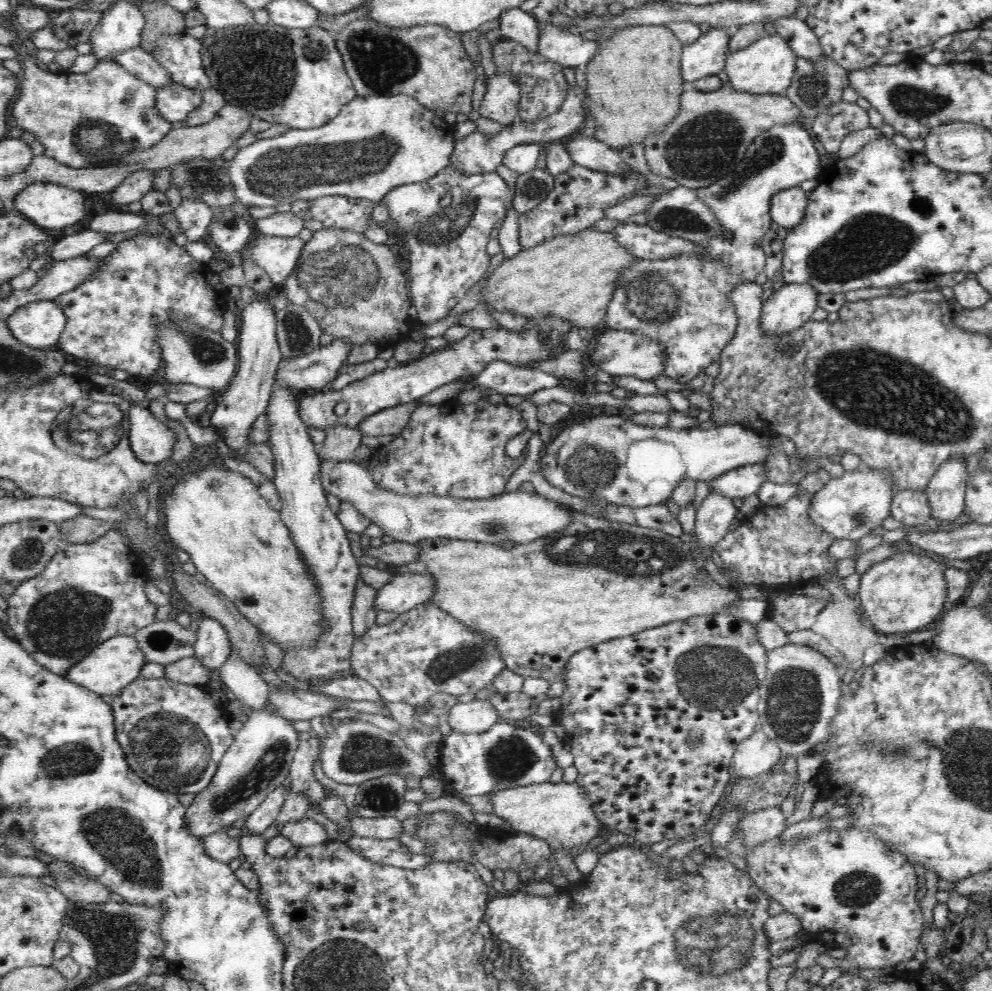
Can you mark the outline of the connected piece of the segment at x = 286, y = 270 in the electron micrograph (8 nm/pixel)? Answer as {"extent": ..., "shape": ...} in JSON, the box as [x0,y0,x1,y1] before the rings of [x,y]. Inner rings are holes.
{"extent":[246,235,305,286],"shape":[[[259,235],[252,237],[246,248],[256,265],[260,266],[278,286],[298,266],[305,242],[299,237]]]}

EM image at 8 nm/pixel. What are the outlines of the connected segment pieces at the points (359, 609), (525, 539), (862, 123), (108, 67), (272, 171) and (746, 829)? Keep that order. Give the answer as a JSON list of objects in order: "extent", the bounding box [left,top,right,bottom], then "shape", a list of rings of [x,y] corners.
[{"extent":[352,577,378,638],"shape":[[[361,577],[356,582],[356,594],[352,610],[353,637],[360,638],[364,632],[368,632],[375,625],[378,611],[374,609],[376,604],[377,589],[366,584]]]},{"extent":[321,461,573,545],"shape":[[[322,461],[321,480],[326,495],[332,494],[341,502],[354,504],[358,513],[378,525],[384,535],[414,545],[432,538],[474,540],[496,545],[502,545],[505,541],[512,541],[516,545],[528,544],[548,534],[564,532],[572,524],[570,512],[573,510],[564,510],[564,505],[547,500],[536,492],[528,494],[517,490],[483,500],[435,496],[430,493],[402,496],[386,488],[379,488],[369,470],[352,461]]]},{"extent":[810,100,870,155],"shape":[[[842,100],[816,116],[810,125],[824,150],[836,155],[848,134],[870,127],[870,116],[858,103]]]},{"extent":[11,58,172,168],"shape":[[[24,58],[24,74],[19,80],[19,95],[11,106],[11,127],[20,127],[34,134],[44,146],[46,156],[70,168],[92,168],[103,164],[119,163],[135,148],[149,149],[171,132],[172,124],[160,117],[155,107],[157,89],[130,74],[114,61],[99,62],[86,74],[52,73],[38,68],[37,61]]]},{"extent":[226,96,456,209],"shape":[[[357,96],[344,104],[337,115],[320,128],[289,129],[281,136],[255,139],[239,149],[226,170],[238,202],[249,209],[330,195],[368,199],[377,204],[393,188],[426,182],[449,166],[456,142],[455,125],[437,118],[434,110],[422,106],[413,96]]]},{"extent":[735,804,786,848],"shape":[[[778,804],[755,813],[747,813],[736,824],[735,832],[742,832],[744,835],[745,848],[758,846],[764,844],[766,840],[772,840],[774,836],[779,836],[786,827],[784,826],[786,818]]]}]

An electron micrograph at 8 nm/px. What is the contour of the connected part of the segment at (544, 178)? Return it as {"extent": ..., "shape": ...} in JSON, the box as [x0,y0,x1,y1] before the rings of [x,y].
{"extent":[512,168,555,214],"shape":[[[536,168],[518,176],[512,208],[516,209],[518,214],[535,209],[554,188],[554,185],[555,177],[547,169]]]}

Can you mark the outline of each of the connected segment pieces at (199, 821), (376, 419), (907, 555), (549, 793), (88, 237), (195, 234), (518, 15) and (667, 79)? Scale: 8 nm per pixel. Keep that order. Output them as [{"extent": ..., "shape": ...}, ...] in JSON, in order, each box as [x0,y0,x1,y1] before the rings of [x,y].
[{"extent":[185,706,300,837],"shape":[[[264,706],[252,711],[247,722],[235,727],[234,744],[222,757],[211,783],[186,807],[185,829],[190,834],[205,837],[240,818],[247,819],[268,794],[288,783],[290,765],[300,746],[292,722],[274,716]]]},{"extent":[356,400,424,436],"shape":[[[418,400],[404,405],[385,408],[376,414],[367,416],[356,427],[362,436],[380,436],[385,434],[397,436],[409,423],[414,409],[417,409],[417,406],[422,403],[424,402]]]},{"extent":[857,551,948,634],"shape":[[[898,551],[873,564],[861,574],[857,597],[869,623],[878,633],[900,634],[920,631],[922,626],[933,624],[943,615],[948,598],[947,582],[941,564],[926,554]]]},{"extent":[490,781,602,884],"shape":[[[546,781],[490,793],[490,802],[494,810],[493,814],[504,818],[514,832],[545,840],[550,845],[551,853],[562,869],[562,874],[572,884],[579,882],[582,876],[582,872],[578,871],[574,863],[574,850],[581,845],[585,846],[592,838],[596,838],[598,828],[602,825],[594,814],[591,800],[586,793],[575,782]]]},{"extent":[48,228,107,261],"shape":[[[90,228],[83,230],[80,234],[70,233],[70,236],[63,236],[59,239],[54,240],[54,242],[48,245],[48,256],[54,259],[55,261],[66,261],[74,256],[81,256],[86,254],[89,250],[92,250],[94,246],[106,242],[107,235],[105,232],[96,232]]]},{"extent":[173,199,214,241],"shape":[[[182,199],[179,206],[173,210],[175,217],[188,241],[207,239],[207,228],[214,218],[212,208],[201,200]]]},{"extent":[499,8,540,53],"shape":[[[510,8],[499,18],[503,39],[517,41],[526,50],[538,53],[540,39],[540,24],[532,13],[526,13],[518,8]]]},{"extent":[584,25,688,152],"shape":[[[635,25],[629,28],[625,27],[624,30],[618,30],[614,36],[610,38],[602,38],[600,46],[598,46],[598,52],[596,56],[588,62],[588,65],[584,67],[587,80],[587,93],[588,101],[590,104],[590,114],[595,119],[596,133],[594,138],[602,141],[612,147],[612,149],[620,152],[624,146],[632,144],[643,143],[643,140],[648,138],[648,136],[654,136],[654,134],[660,134],[666,130],[668,124],[672,124],[672,120],[678,116],[678,111],[680,108],[680,95],[688,87],[682,78],[681,70],[681,60],[682,60],[682,50],[684,46],[680,43],[680,40],[676,38],[675,33],[664,25]]]}]

